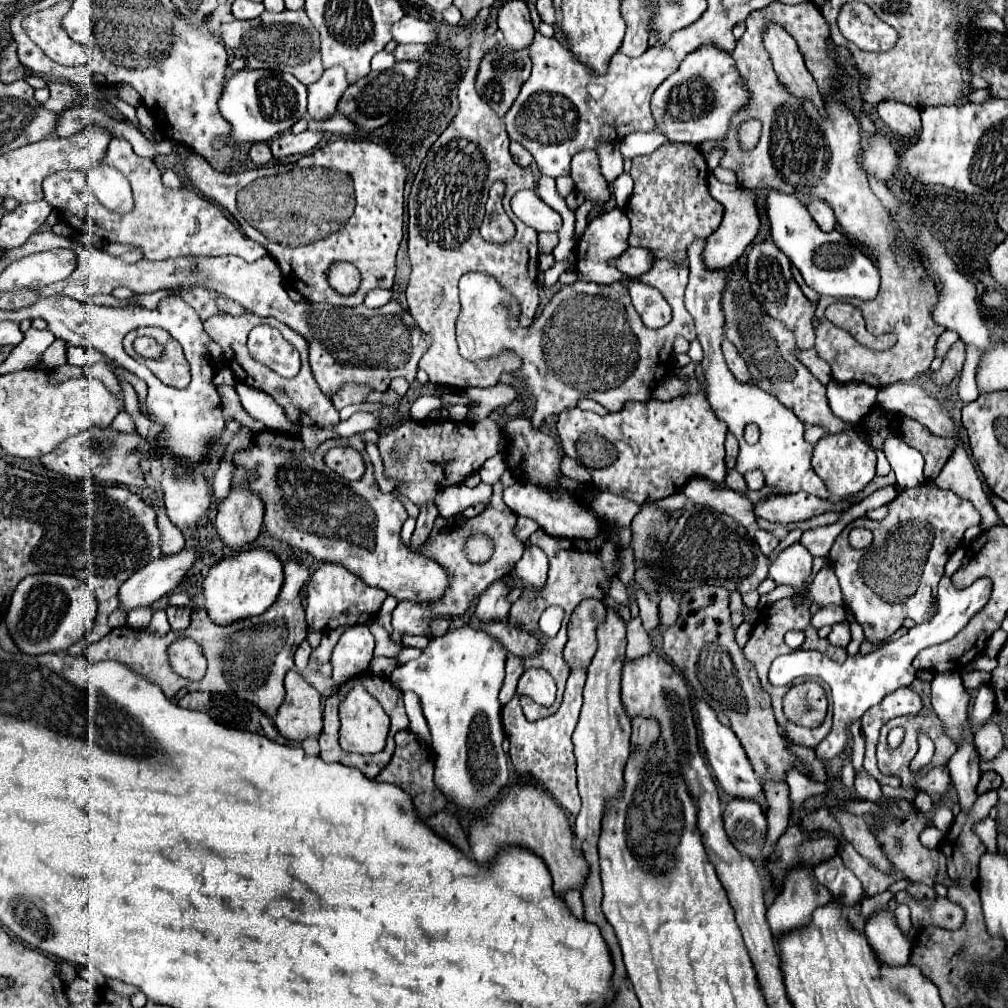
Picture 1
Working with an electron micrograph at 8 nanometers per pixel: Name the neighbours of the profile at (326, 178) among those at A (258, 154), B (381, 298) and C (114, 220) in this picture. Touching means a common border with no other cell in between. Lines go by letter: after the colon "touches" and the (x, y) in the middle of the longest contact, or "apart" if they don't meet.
A: touches (266, 164)
B: touches (375, 289)
C: touches (244, 232)

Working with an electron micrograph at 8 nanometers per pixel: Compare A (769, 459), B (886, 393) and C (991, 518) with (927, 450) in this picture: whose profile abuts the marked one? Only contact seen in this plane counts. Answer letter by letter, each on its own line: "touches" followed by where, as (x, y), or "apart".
A: apart
B: touches (928, 428)
C: touches (946, 461)

